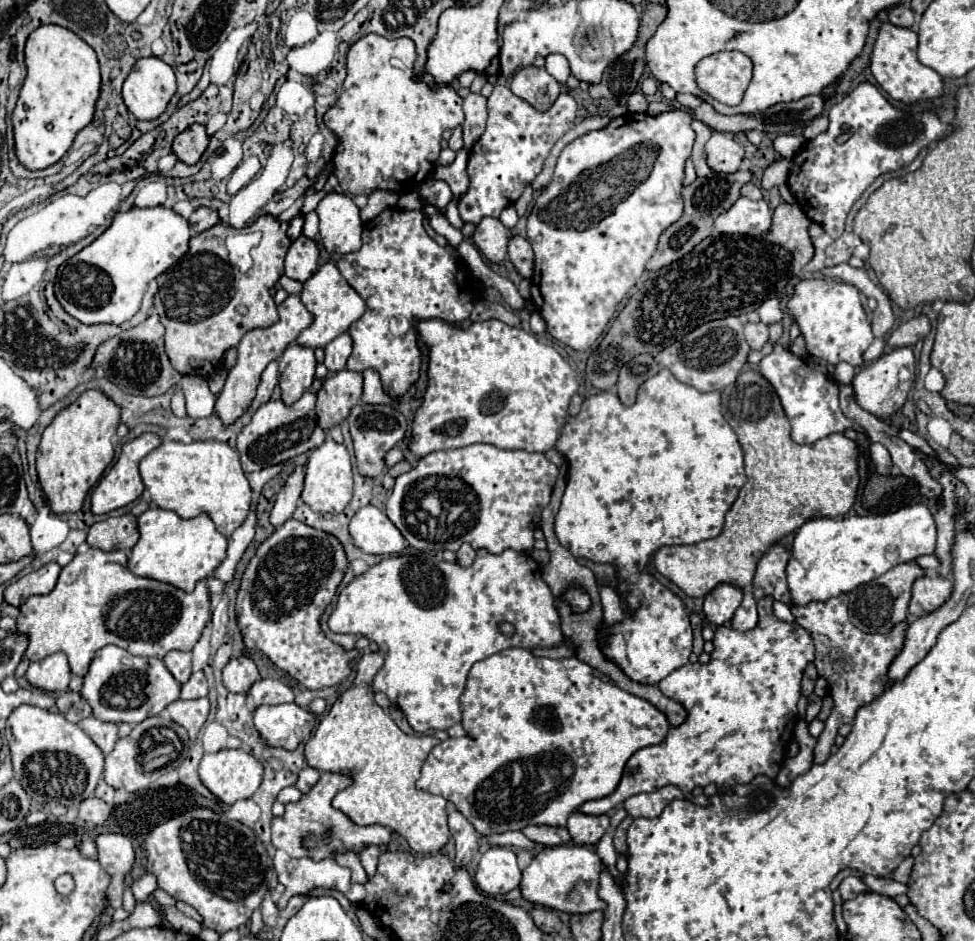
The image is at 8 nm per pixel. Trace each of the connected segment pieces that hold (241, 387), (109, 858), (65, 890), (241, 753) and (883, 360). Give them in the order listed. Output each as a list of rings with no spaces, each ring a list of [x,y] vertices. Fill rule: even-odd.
[[[290,295],[284,303],[278,305],[278,321],[270,327],[264,327],[264,329],[250,329],[240,345],[238,345],[238,361],[236,365],[228,371],[228,377],[226,377],[226,383],[224,383],[224,389],[220,391],[218,399],[216,399],[216,413],[218,417],[230,425],[234,423],[244,411],[246,407],[252,403],[252,399],[256,397],[256,387],[260,383],[260,375],[262,371],[266,369],[266,365],[270,361],[276,361],[284,349],[296,341],[298,333],[302,329],[306,329],[308,325],[312,323],[312,315],[308,313],[308,309],[302,305],[300,297],[298,295]]]
[[[102,833],[96,837],[98,861],[110,873],[112,881],[108,887],[108,903],[112,907],[122,907],[122,889],[124,889],[124,875],[130,873],[134,863],[134,849],[132,843],[120,833]]]
[[[60,875],[54,885],[56,885],[56,891],[58,891],[60,895],[68,895],[68,893],[74,889],[74,881],[72,881],[70,875]]]
[[[220,749],[216,753],[204,753],[200,761],[200,779],[202,783],[226,805],[236,803],[238,799],[248,799],[256,793],[264,777],[264,765],[246,749]]]
[[[898,347],[884,353],[874,363],[862,367],[860,373],[852,379],[852,387],[856,393],[856,401],[862,409],[880,419],[888,419],[896,409],[904,405],[914,379],[916,379],[916,357],[910,347]]]

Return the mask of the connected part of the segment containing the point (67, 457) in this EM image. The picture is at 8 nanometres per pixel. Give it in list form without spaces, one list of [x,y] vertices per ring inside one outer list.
[[[88,389],[80,393],[80,397],[64,407],[54,421],[44,429],[42,441],[36,453],[36,469],[38,469],[38,479],[42,485],[42,491],[46,495],[48,505],[52,507],[54,513],[74,513],[82,507],[86,493],[96,485],[104,469],[112,463],[114,459],[114,435],[120,425],[120,409],[116,409],[116,403],[100,389]]]

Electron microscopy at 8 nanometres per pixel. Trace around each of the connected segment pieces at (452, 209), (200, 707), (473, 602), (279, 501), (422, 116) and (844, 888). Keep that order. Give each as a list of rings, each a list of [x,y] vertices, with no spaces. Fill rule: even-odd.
[[[452,199],[452,201],[448,203],[448,207],[446,207],[446,217],[448,217],[448,221],[450,221],[456,229],[460,229],[460,227],[464,225],[464,221],[462,221],[460,215],[458,215],[458,201],[456,201],[456,199]]]
[[[206,697],[192,699],[192,701],[178,699],[168,705],[168,713],[170,713],[172,721],[176,721],[178,725],[182,725],[188,731],[190,741],[196,739],[200,727],[204,725],[204,721],[208,717],[208,709],[210,709],[210,703]]]
[[[486,549],[478,551],[476,561],[470,567],[448,563],[426,553],[394,555],[372,565],[366,573],[354,577],[338,595],[336,607],[328,617],[328,627],[334,633],[362,635],[374,641],[384,657],[384,665],[374,677],[372,689],[384,693],[394,705],[398,705],[410,727],[418,733],[430,729],[448,729],[462,719],[460,697],[466,689],[466,679],[476,661],[500,653],[508,647],[554,647],[562,641],[560,615],[554,607],[554,595],[542,579],[540,565],[530,557],[514,549],[506,549],[500,555],[492,555]],[[502,623],[516,627],[516,637],[508,637],[500,631]]]
[[[296,467],[276,497],[276,503],[270,515],[270,521],[274,527],[282,525],[284,521],[292,517],[296,503],[300,499],[300,493],[302,493],[302,485],[304,485],[304,467]]]
[[[366,35],[358,39],[348,51],[348,75],[342,85],[338,103],[324,115],[324,123],[340,139],[334,155],[334,175],[344,193],[370,195],[376,189],[388,189],[398,195],[418,191],[424,179],[430,177],[440,155],[440,139],[444,129],[462,125],[462,99],[450,85],[430,87],[412,73],[416,59],[414,43],[406,37],[384,39],[380,35]]]
[[[846,877],[842,883],[840,883],[840,893],[842,893],[842,899],[854,899],[856,895],[860,893],[868,893],[868,885],[858,879],[858,877]]]

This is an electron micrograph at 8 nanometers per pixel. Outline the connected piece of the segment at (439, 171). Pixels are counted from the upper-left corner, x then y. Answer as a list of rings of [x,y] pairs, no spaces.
[[[460,149],[456,153],[456,159],[452,165],[446,165],[446,167],[436,167],[432,177],[434,179],[440,179],[440,181],[446,181],[452,189],[452,195],[456,199],[460,199],[466,191],[468,191],[468,173],[466,173],[466,161],[468,161],[468,151],[466,149]]]

